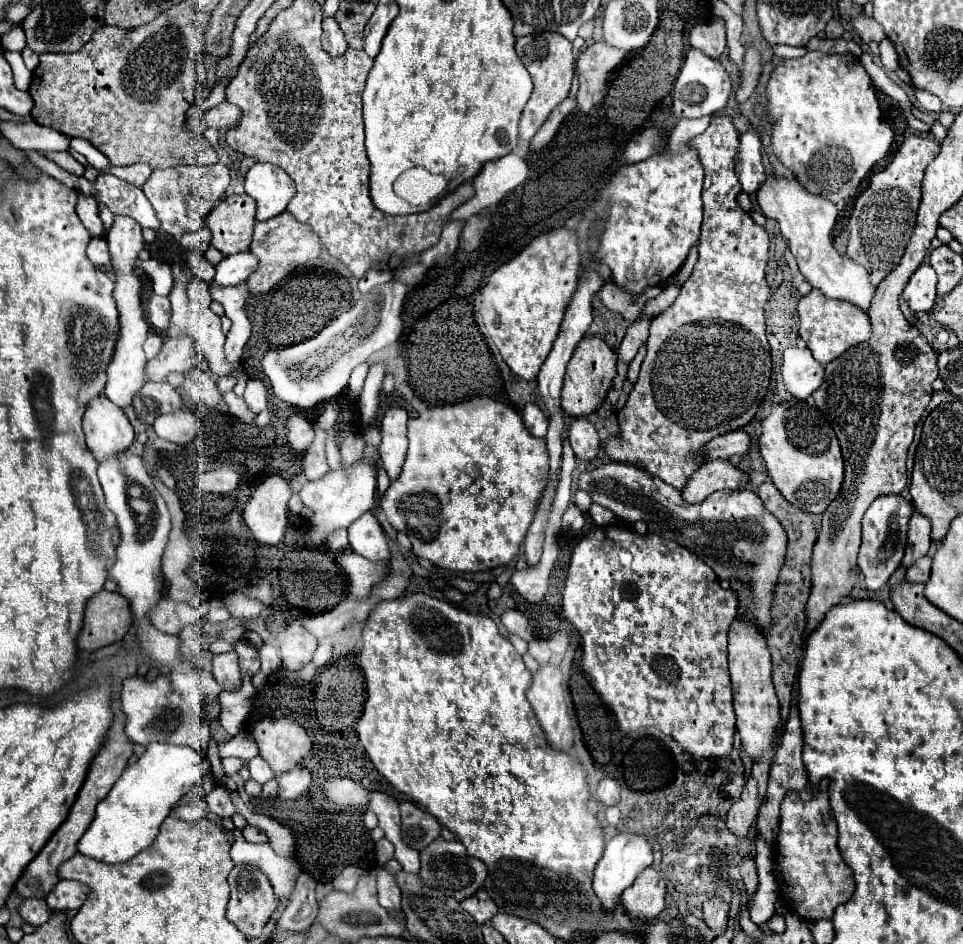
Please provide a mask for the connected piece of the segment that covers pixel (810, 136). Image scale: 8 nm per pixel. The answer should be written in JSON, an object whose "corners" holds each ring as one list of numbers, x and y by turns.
{"corners":[[808,52,802,58,784,60,770,76,768,88,768,116,772,122,772,150,776,158,796,176,796,180,810,192,828,198,834,204,848,202,856,196,864,180,860,170,872,170,882,160,894,140,892,126,882,118,876,90,860,60,852,54,824,54]]}

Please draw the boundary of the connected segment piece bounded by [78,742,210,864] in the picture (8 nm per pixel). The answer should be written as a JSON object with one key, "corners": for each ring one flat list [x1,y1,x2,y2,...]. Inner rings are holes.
{"corners":[[150,742,140,760,124,768,106,800,98,804,96,818,78,842,78,852,108,864,134,858,138,852,152,844,160,824,170,814,172,806,186,792,196,788,206,774,210,774,208,758,202,758,190,746,178,746,172,742]]}

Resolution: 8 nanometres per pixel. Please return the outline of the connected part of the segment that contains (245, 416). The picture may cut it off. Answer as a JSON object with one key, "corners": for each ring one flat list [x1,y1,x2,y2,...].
{"corners":[[224,392,224,394,222,394,222,400,226,402,228,410,230,410,234,416,238,416,242,422,246,422,246,424,252,424,252,422,254,422,256,414,250,412,248,404,244,402,244,398,238,398,234,392]]}

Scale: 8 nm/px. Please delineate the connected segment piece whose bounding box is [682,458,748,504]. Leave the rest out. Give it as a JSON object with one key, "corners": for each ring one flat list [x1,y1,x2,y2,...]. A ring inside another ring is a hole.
{"corners":[[708,460,696,476,690,478,682,496,690,504,706,500,716,490,738,490,748,484,748,474,738,470,730,460]]}

